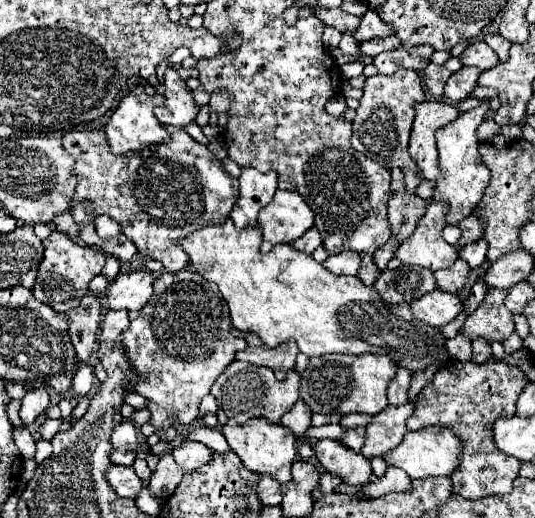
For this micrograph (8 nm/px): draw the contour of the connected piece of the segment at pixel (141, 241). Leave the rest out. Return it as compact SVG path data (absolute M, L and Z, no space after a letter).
M167 126L167 130L171 134L169 144L153 146L149 148L149 152L131 156L115 156L109 150L109 142L103 130L69 132L63 136L63 148L77 160L75 174L79 176L79 182L71 206L81 200L91 200L95 214L105 214L123 226L123 234L135 242L139 254L163 262L163 268L167 272L179 272L189 262L189 256L183 252L179 242L207 222L223 222L237 202L239 182L235 178L229 178L223 164L209 152L209 148L197 144L183 128Z

